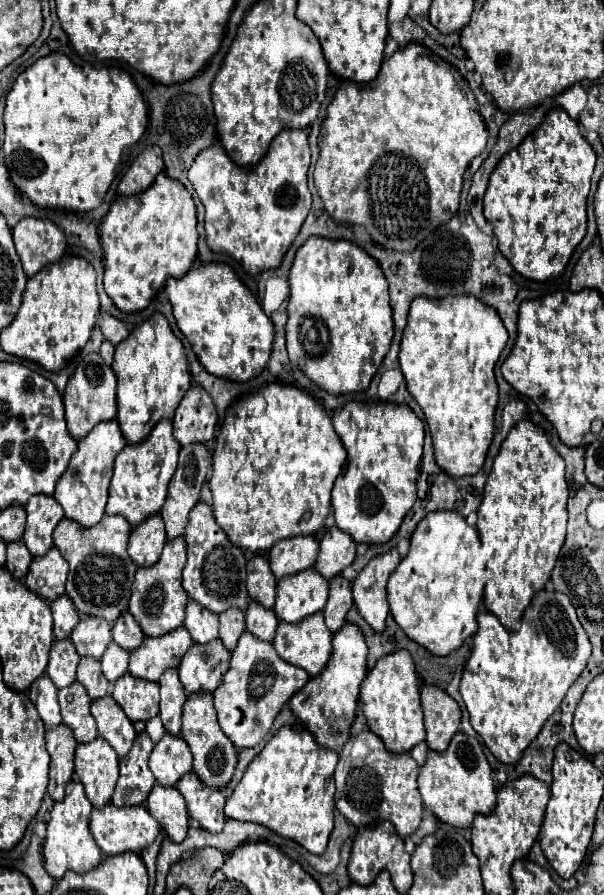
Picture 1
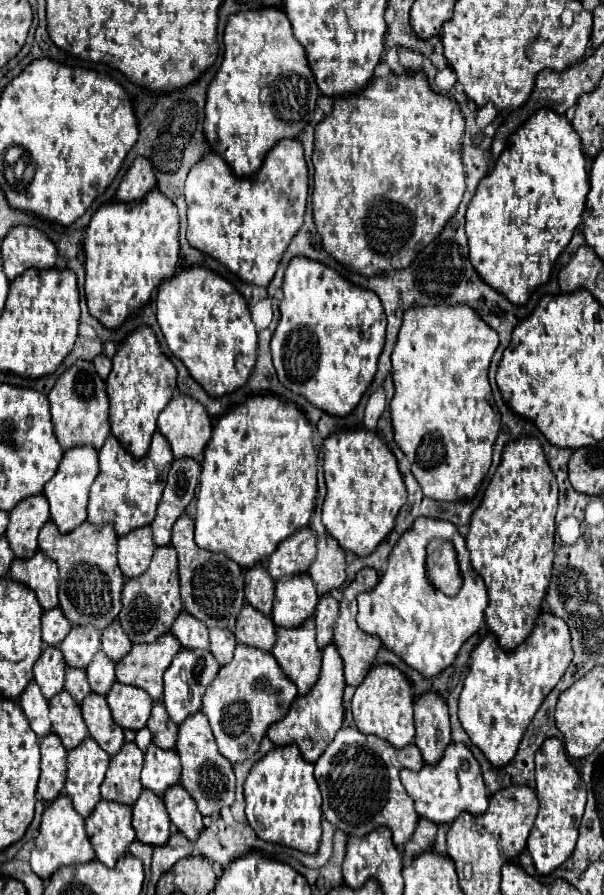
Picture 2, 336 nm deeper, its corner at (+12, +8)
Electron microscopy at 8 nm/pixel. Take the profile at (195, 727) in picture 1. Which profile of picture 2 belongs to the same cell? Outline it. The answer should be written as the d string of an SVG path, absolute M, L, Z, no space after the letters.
M196 712L194 716L188 716L178 726L178 740L176 740L176 752L182 760L182 786L188 790L188 794L196 800L198 810L208 816L212 812L220 812L226 806L232 806L234 802L234 772L232 762L228 762L216 748L212 730L208 726L208 718L204 712Z

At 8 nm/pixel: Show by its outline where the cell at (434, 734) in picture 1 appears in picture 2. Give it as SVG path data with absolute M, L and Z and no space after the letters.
M426 692L414 702L416 746L420 748L426 764L436 764L444 748L450 744L448 706L438 692Z

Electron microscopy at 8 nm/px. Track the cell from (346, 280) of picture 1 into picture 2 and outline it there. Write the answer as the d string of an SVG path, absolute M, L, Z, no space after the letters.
M304 256L290 260L282 292L280 322L272 336L272 360L280 382L328 414L350 414L370 386L384 348L386 316L380 298Z

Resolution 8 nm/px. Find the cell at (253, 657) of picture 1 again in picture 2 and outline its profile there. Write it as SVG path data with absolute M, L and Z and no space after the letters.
M238 644L232 662L220 668L218 676L202 696L202 712L210 720L220 754L232 764L248 760L258 750L268 726L288 712L296 696L294 682L290 682L270 652Z

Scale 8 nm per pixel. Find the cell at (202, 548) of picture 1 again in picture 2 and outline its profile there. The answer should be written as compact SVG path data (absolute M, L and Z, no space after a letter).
M182 514L172 528L172 546L178 552L178 576L180 576L180 596L184 610L194 618L204 622L208 628L228 628L234 630L236 616L244 606L244 576L242 568L234 564L228 556L214 554L210 550L200 550L194 542L194 520Z

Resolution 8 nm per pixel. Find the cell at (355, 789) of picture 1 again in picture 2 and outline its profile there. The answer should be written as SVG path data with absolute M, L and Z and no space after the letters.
M340 728L332 744L314 764L314 776L322 790L324 818L346 832L348 836L366 836L378 826L388 826L394 844L406 844L418 824L414 802L400 784L398 772L402 768L418 770L424 766L418 746L408 744L394 748L378 736L364 736L356 728Z

